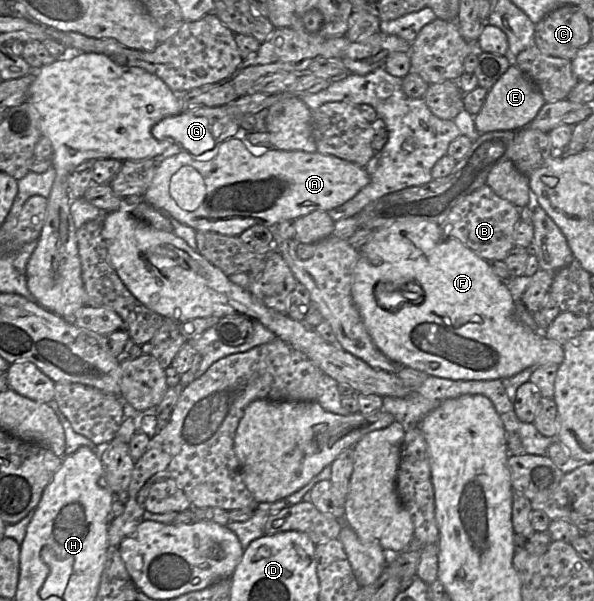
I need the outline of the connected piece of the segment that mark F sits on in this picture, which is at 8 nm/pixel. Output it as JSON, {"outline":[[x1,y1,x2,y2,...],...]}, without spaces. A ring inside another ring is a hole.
{"outline":[[427,221,420,222,398,222,389,227,374,231,373,236,360,250,358,261,353,272,351,294,354,304,359,311,365,328,367,329,376,347,389,359,400,363,403,367,410,367,425,372,428,375,451,379,451,380,493,380,511,377,528,367,538,367,547,363,561,364,564,359,564,350,561,344,544,337,543,332,534,332,529,327,517,320,515,316,514,300,503,283,491,270,489,263,476,255,467,246,455,238,444,235,440,227],[409,282,416,282,417,289,407,287],[380,284,388,291,402,291,403,297,409,300,423,297,420,304,406,303,397,311,388,311,378,305,376,297,376,286]]}

